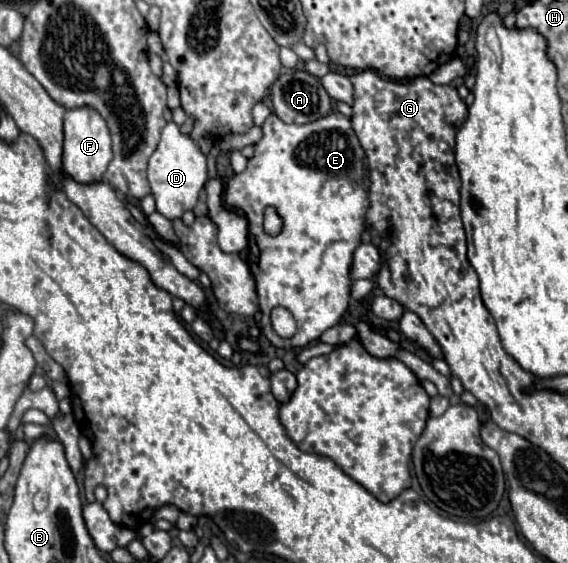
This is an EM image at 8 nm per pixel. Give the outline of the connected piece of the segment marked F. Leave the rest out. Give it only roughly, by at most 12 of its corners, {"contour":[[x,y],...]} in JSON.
{"contour":[[91,106],[65,112],[63,170],[103,178],[111,162],[105,118]]}

